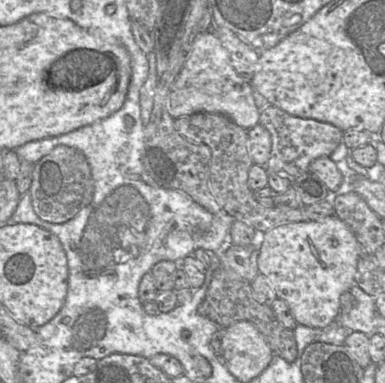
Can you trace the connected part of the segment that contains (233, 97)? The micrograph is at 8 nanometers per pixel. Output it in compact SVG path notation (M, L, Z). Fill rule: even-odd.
M206 31L196 39L189 59L170 88L167 109L174 119L197 113L222 114L246 130L257 126L260 117L251 83L235 71L214 31Z

